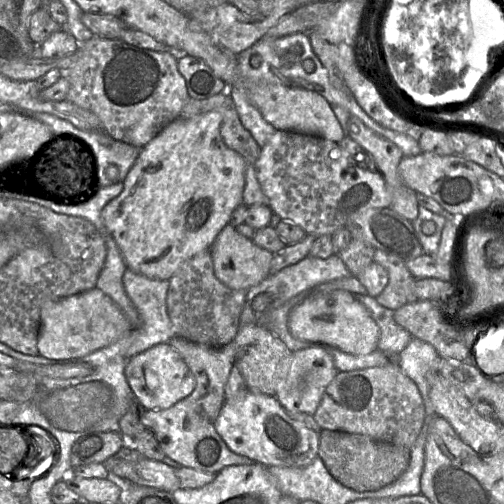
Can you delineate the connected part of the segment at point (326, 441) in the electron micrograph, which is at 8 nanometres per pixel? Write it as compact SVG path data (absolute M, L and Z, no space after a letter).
M321 430L318 456L338 482L361 492L378 490L393 483L407 470L410 461L409 450L402 446L332 430Z

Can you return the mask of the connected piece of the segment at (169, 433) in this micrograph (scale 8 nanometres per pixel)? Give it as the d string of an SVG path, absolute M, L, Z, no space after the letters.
M174 337L168 342L182 357L195 378L195 388L186 398L164 410L146 410L142 423L151 430L166 457L181 467L218 473L227 466L252 461L232 452L215 430L214 423L225 402L225 386L236 361L234 340L222 347L209 347Z

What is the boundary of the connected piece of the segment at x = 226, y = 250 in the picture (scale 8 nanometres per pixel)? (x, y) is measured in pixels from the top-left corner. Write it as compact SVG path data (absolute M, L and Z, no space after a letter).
M227 224L217 235L210 251L217 279L231 289L244 291L258 285L269 275L274 256L270 251L257 246L251 239L238 233L230 224Z

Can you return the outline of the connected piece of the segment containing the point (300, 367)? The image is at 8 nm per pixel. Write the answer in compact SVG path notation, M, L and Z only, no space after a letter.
M307 347L293 352L287 375L275 392L275 397L287 413L314 415L321 398L338 371L332 355L321 347Z

